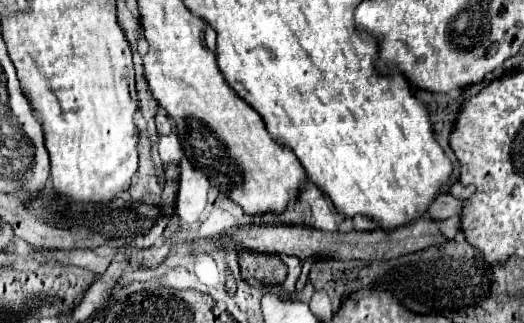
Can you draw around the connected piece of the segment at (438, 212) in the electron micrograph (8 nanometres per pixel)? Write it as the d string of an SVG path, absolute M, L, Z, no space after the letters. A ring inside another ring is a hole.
M444 192L444 194L438 196L434 206L430 206L428 214L436 220L446 220L450 216L460 216L462 214L462 204L464 204L462 198L456 198L456 196Z

